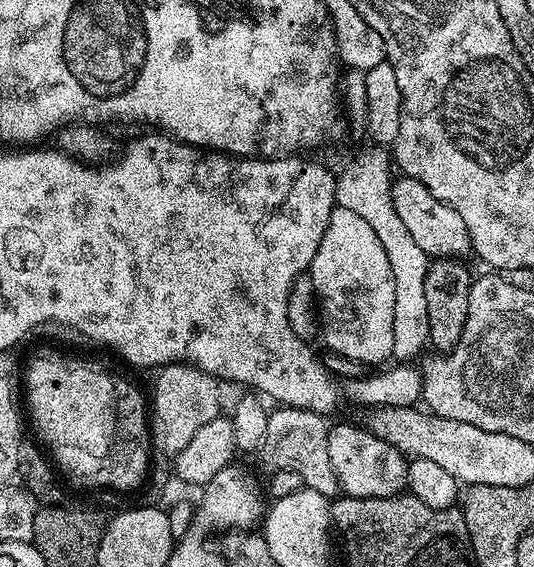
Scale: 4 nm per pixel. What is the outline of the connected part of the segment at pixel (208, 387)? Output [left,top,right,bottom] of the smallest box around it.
[150,362,221,458]

